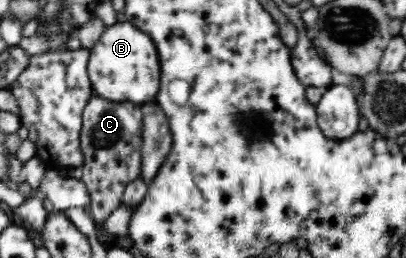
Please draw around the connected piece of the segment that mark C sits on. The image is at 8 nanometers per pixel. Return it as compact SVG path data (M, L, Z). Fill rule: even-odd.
M94 95L83 112L83 128L80 136L84 166L81 181L86 185L92 204L88 214L98 223L108 218L122 204L126 185L141 176L141 132L143 112L140 104L110 102Z

